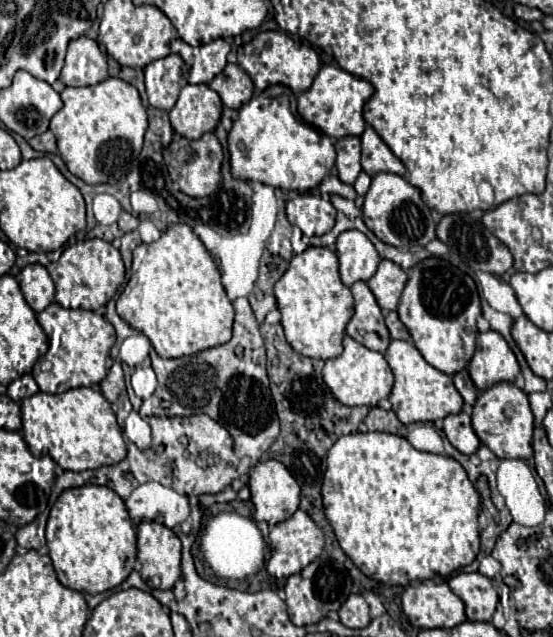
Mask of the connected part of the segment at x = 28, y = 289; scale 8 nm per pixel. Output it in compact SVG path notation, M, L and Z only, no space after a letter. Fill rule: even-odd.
M27 265L21 271L19 285L21 285L21 291L25 295L25 301L29 303L29 307L35 313L43 311L47 305L53 303L55 285L53 285L53 281L43 265Z

